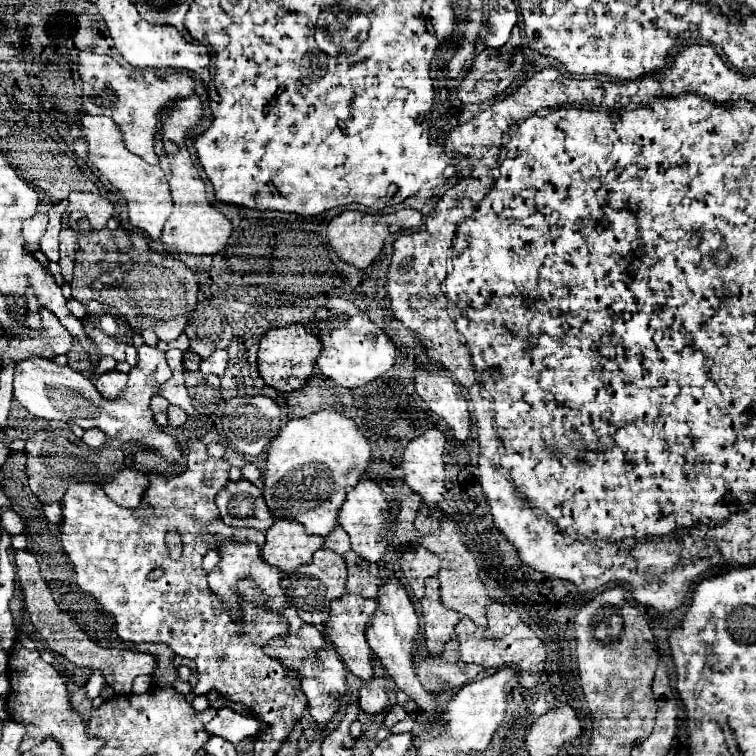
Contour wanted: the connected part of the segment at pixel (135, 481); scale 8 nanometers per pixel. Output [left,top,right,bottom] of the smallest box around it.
[103,470,149,508]

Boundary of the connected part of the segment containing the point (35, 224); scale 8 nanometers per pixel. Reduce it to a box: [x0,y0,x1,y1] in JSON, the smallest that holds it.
[23,214,48,249]

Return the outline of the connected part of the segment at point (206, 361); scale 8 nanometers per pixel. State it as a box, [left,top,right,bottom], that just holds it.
[199,350,227,376]

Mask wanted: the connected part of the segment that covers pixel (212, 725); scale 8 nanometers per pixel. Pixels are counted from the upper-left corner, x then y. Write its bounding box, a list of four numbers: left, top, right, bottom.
[205,708,259,744]

